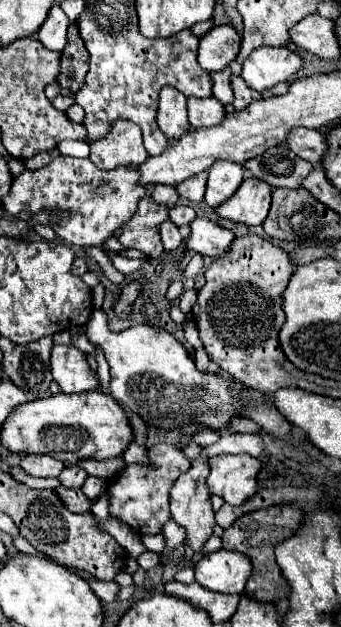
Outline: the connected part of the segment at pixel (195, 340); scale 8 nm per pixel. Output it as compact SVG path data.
M187 320L187 324L185 324L185 338L187 338L187 342L193 346L193 350L203 348L203 342L201 342L199 336L197 336L197 328L195 328L195 324L189 322L189 320Z

